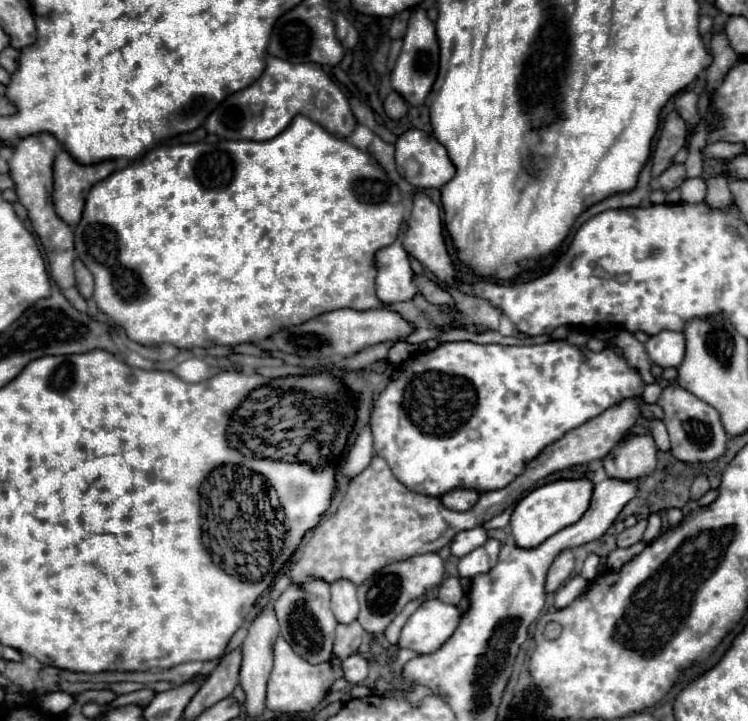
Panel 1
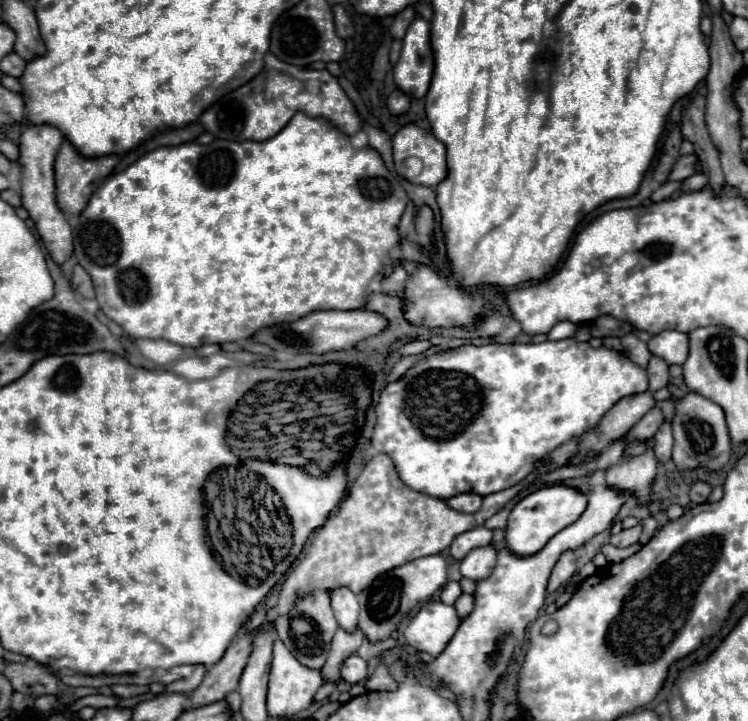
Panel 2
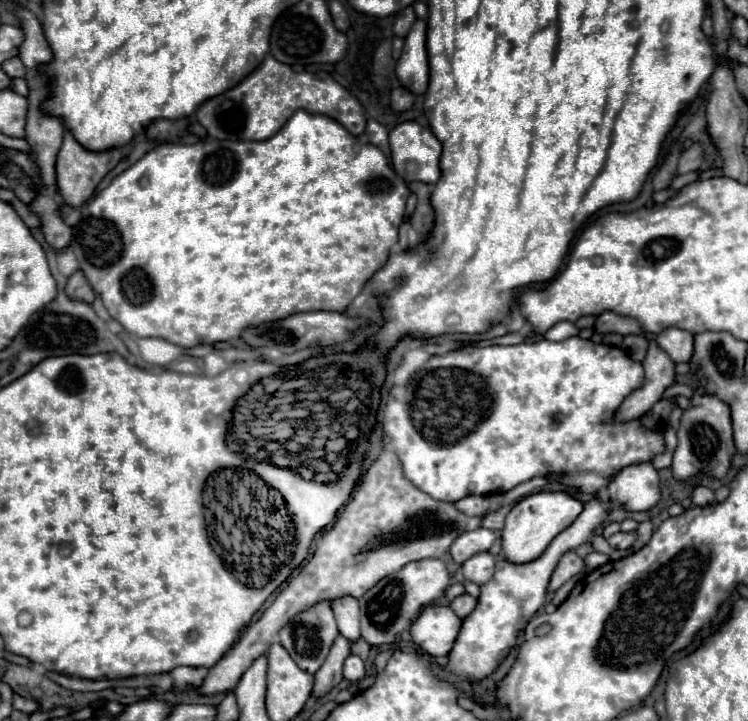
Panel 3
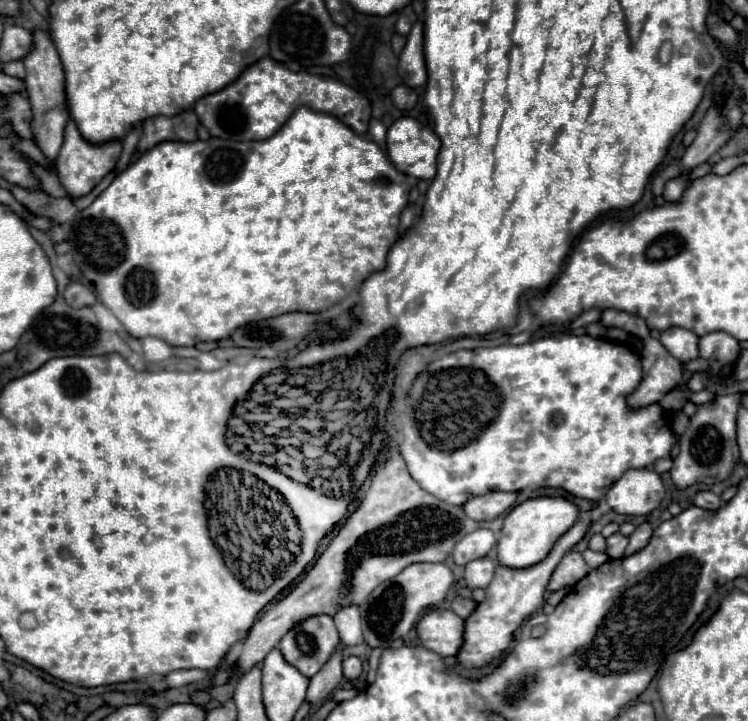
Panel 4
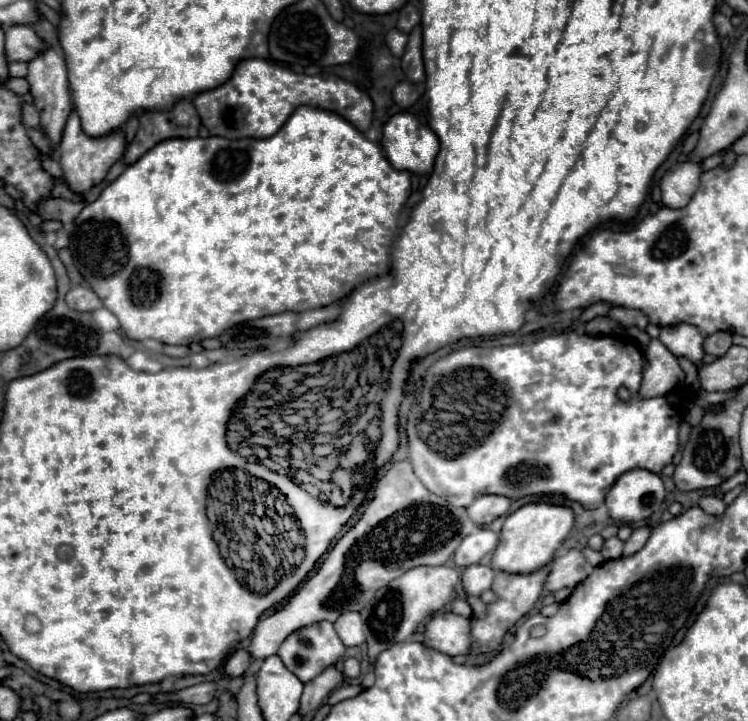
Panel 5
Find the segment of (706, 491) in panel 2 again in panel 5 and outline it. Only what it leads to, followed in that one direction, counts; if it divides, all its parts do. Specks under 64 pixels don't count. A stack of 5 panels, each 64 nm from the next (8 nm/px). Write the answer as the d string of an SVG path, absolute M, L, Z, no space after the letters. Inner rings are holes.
M712 494L702 496L702 498L700 498L700 502L698 502L698 506L700 506L704 512L714 514L714 516L720 516L720 514L726 510L724 500L722 500L722 498L718 498L718 496L712 496Z

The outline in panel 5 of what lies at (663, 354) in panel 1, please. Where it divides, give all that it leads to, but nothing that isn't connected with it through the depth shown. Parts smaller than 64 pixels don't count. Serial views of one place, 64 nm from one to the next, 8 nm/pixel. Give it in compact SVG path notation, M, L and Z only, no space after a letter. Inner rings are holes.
M678 324L678 326L668 326L660 330L660 342L674 354L674 356L684 356L690 362L702 362L704 350L702 350L702 340L704 336L690 324Z

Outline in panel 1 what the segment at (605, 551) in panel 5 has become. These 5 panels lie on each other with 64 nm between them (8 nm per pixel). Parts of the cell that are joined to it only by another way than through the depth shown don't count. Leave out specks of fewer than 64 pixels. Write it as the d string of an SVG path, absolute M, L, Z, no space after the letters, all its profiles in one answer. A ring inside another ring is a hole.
M640 518L636 526L626 528L622 534L618 534L618 546L620 546L620 548L628 548L628 546L640 542L644 530L646 530L646 518Z

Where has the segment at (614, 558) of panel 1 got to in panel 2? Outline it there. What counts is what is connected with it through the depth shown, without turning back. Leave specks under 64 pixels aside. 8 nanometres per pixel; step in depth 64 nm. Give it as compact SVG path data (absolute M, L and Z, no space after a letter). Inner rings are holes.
M608 544L608 546L602 548L602 554L606 556L606 560L608 560L610 564L618 564L618 562L626 560L628 556L636 554L640 548L642 548L642 544L634 544L634 546L628 546L628 548L616 548L616 546Z

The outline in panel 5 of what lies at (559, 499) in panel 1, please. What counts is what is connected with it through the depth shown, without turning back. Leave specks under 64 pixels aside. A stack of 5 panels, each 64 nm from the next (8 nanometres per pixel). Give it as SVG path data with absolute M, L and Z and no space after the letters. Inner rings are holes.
M532 502L520 506L516 512L506 516L506 522L500 532L500 544L492 556L492 568L510 574L528 574L542 568L554 558L562 542L570 536L574 522L574 510L568 506L546 502Z

